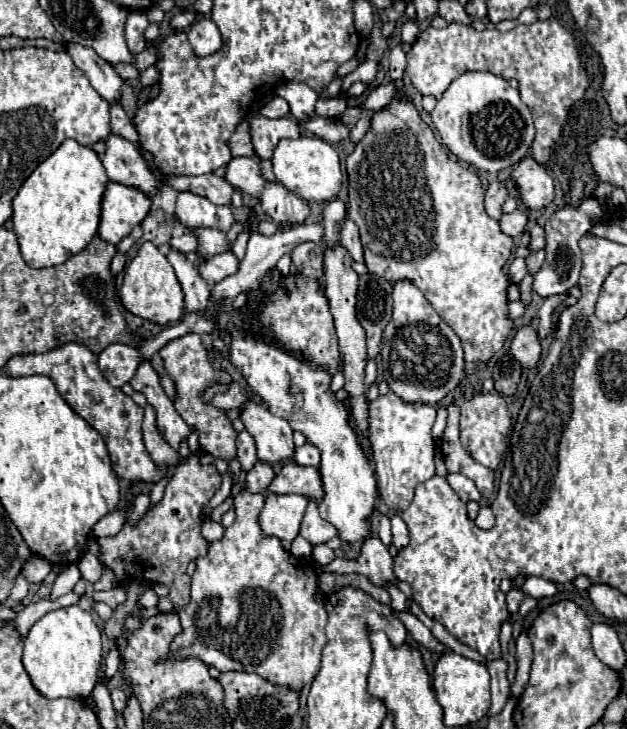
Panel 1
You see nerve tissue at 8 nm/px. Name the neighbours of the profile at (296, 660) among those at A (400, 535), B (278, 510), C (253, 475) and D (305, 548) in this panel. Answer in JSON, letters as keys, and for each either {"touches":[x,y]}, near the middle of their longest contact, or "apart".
{"A":"apart","B":{"touches":[260,525]},"C":{"touches":[252,491]},"D":{"touches":[295,555]}}

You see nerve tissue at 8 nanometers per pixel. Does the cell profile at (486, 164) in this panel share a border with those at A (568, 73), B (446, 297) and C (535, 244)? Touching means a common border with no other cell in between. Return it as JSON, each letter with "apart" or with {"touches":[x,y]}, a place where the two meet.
{"A":{"touches":[472,71]},"B":{"touches":[451,154]},"C":"apart"}

